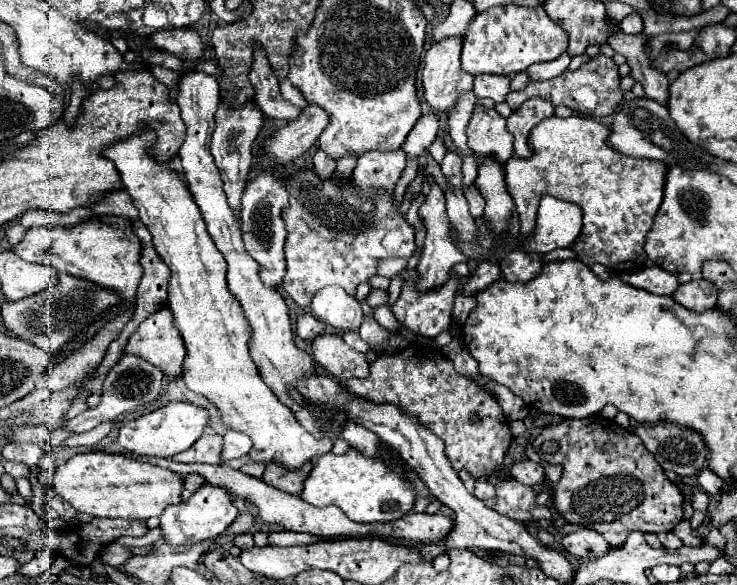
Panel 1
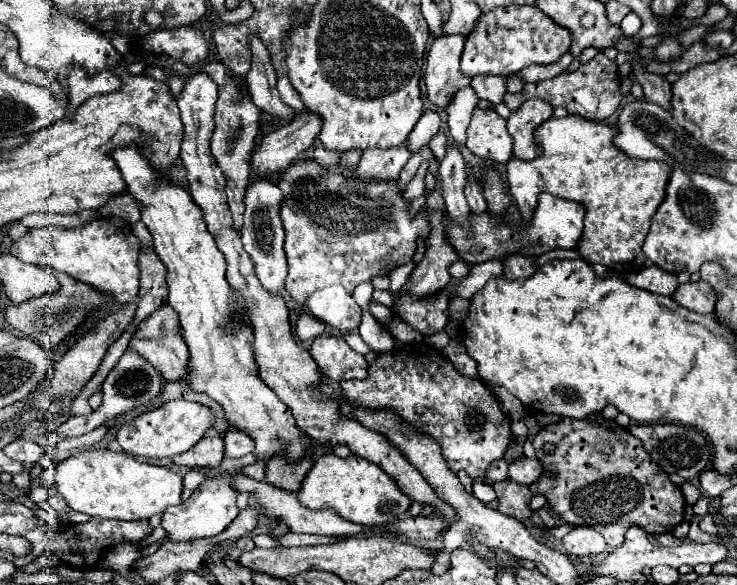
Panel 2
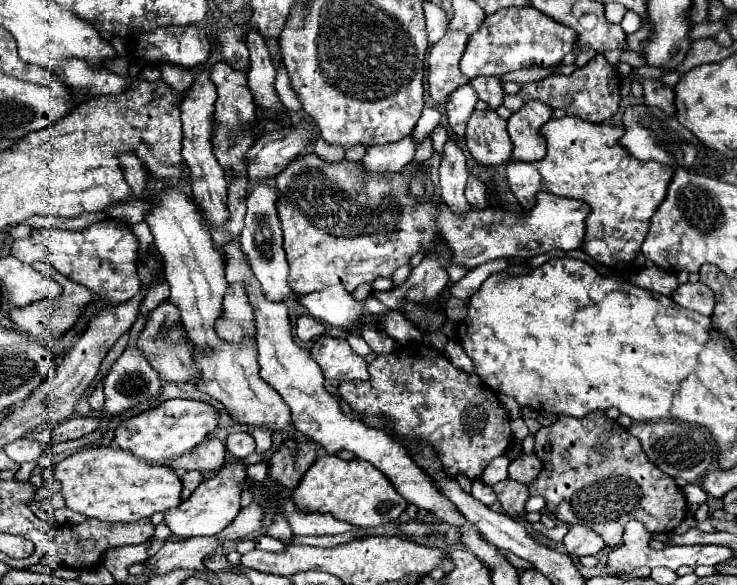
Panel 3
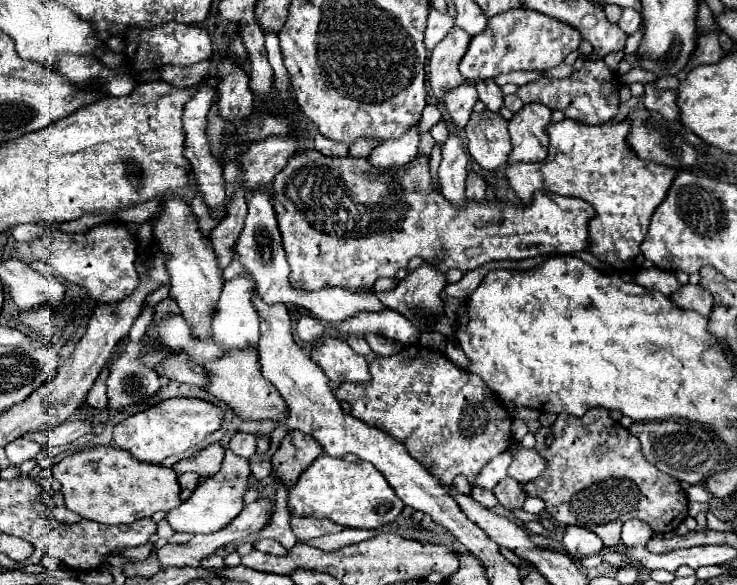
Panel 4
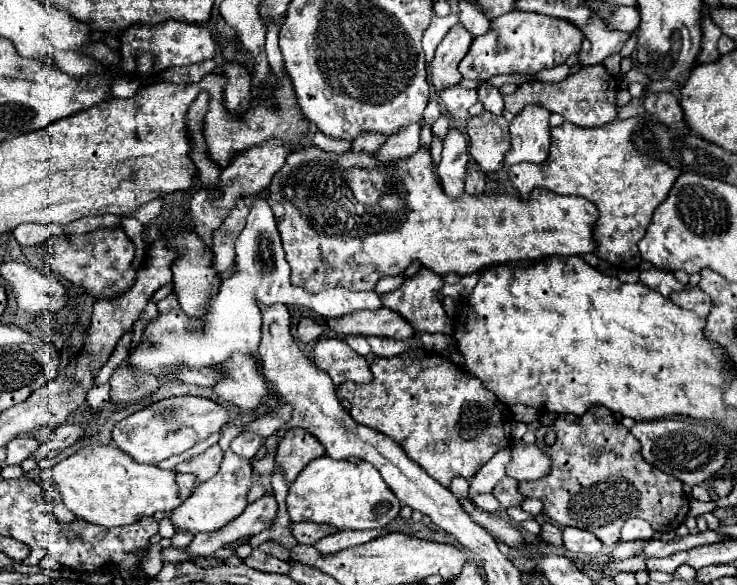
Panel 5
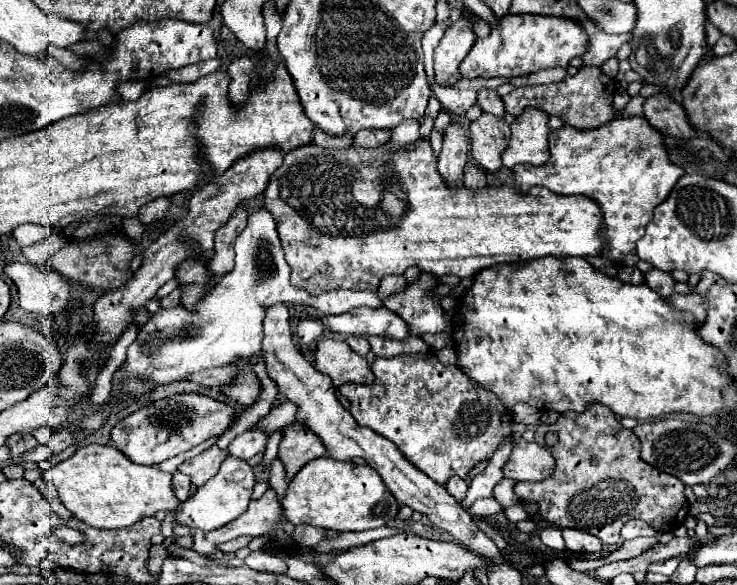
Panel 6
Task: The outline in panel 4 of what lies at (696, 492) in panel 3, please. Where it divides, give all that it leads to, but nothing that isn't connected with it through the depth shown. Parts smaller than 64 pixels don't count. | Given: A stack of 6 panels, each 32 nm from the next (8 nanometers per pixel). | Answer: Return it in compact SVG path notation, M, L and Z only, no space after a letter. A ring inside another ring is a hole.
M691 485L686 491L686 496L689 502L706 503L710 498L709 492L703 485Z

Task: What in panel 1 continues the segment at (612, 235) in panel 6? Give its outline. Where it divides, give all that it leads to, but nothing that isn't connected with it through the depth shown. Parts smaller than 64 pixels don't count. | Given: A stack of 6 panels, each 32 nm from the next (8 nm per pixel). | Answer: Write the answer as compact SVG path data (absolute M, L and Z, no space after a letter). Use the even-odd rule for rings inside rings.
M584 116L548 118L540 122L530 144L534 156L524 160L512 156L506 170L506 188L514 198L520 216L520 238L530 236L542 194L574 202L584 210L584 228L572 250L584 264L604 264L610 270L624 272L642 268L646 262L644 238L652 218L662 204L668 166L658 160L624 156L608 144L610 128Z

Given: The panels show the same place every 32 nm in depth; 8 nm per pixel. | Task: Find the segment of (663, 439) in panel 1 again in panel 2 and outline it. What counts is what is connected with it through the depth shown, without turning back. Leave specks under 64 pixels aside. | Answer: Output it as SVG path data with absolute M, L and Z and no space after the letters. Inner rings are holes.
M662 422L662 424L632 424L628 430L642 440L644 450L666 474L678 474L684 480L694 480L712 466L714 456L712 444L708 442L708 436L694 426Z

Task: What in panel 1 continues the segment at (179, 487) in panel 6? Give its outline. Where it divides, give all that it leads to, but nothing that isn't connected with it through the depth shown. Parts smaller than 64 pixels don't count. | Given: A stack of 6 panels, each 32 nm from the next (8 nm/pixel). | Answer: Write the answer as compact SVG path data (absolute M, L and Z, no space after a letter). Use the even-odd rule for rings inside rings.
M188 474L188 476L184 476L184 492L182 492L182 500L188 500L202 484L204 484L204 476L200 476L200 474Z

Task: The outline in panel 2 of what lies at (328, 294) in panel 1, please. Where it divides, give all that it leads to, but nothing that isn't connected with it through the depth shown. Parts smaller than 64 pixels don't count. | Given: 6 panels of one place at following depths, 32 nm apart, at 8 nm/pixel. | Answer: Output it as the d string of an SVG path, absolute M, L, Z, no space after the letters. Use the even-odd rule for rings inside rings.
M328 286L324 290L314 292L306 300L306 308L320 322L344 332L352 332L360 326L362 308L342 286Z

